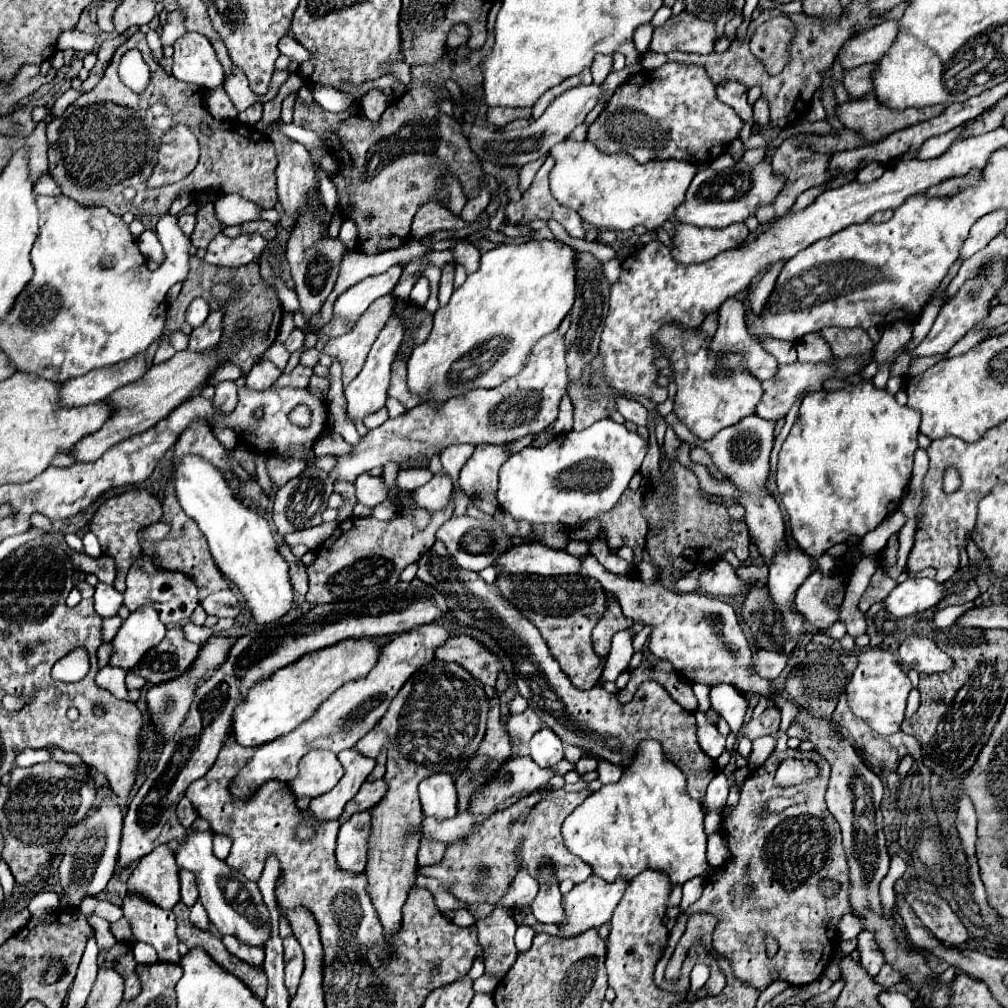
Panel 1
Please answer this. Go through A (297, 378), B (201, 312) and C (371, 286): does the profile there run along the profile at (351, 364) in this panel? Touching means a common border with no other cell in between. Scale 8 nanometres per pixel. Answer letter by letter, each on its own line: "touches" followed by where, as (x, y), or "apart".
A: apart
B: apart
C: touches (370, 305)

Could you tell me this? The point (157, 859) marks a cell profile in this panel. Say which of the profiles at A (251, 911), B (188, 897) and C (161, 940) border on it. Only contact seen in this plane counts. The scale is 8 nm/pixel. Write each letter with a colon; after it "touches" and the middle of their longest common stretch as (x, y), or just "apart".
A: touches (175, 860)
B: touches (179, 884)
C: touches (150, 902)

